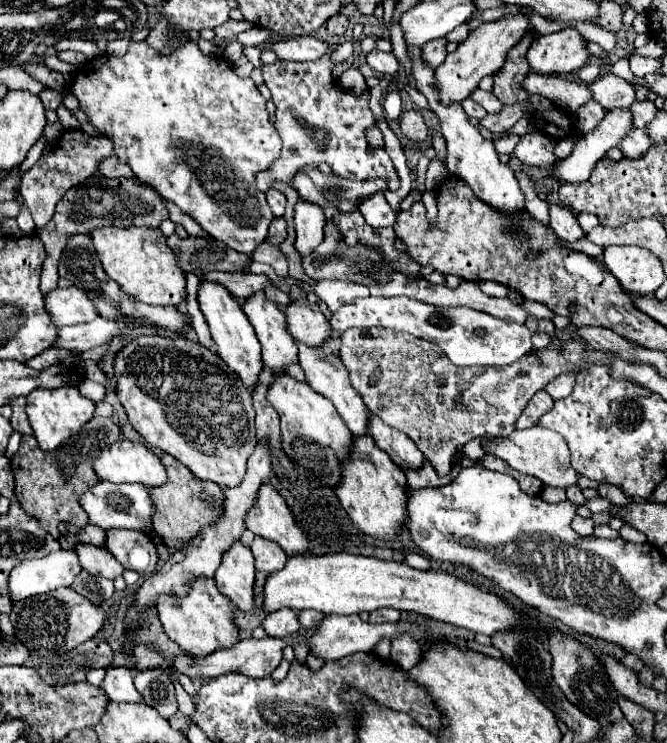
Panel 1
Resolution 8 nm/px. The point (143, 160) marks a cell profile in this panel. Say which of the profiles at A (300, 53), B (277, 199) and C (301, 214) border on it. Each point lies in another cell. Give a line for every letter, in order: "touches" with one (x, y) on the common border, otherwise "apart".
A: apart
B: touches (269, 206)
C: apart

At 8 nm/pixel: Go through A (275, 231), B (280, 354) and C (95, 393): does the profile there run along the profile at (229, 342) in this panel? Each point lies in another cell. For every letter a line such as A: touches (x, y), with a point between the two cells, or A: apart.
A: apart
B: touches (254, 331)
C: apart

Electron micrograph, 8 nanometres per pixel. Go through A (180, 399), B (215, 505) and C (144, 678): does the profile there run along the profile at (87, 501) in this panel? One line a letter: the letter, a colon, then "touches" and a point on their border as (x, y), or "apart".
A: apart
B: touches (152, 506)
C: apart

